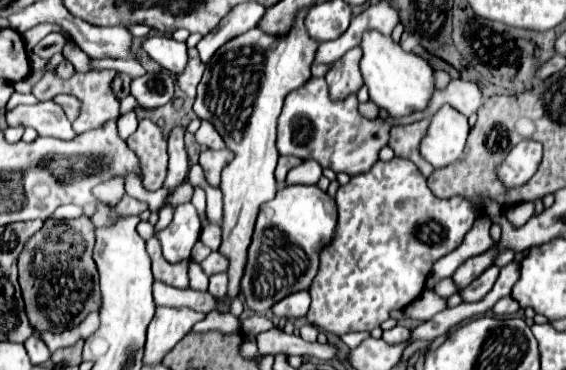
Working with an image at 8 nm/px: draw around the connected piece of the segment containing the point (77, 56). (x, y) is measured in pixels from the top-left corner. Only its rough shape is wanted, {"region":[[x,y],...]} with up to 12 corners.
{"region":[[66,38],[64,54],[76,70],[90,70],[88,56]]}

